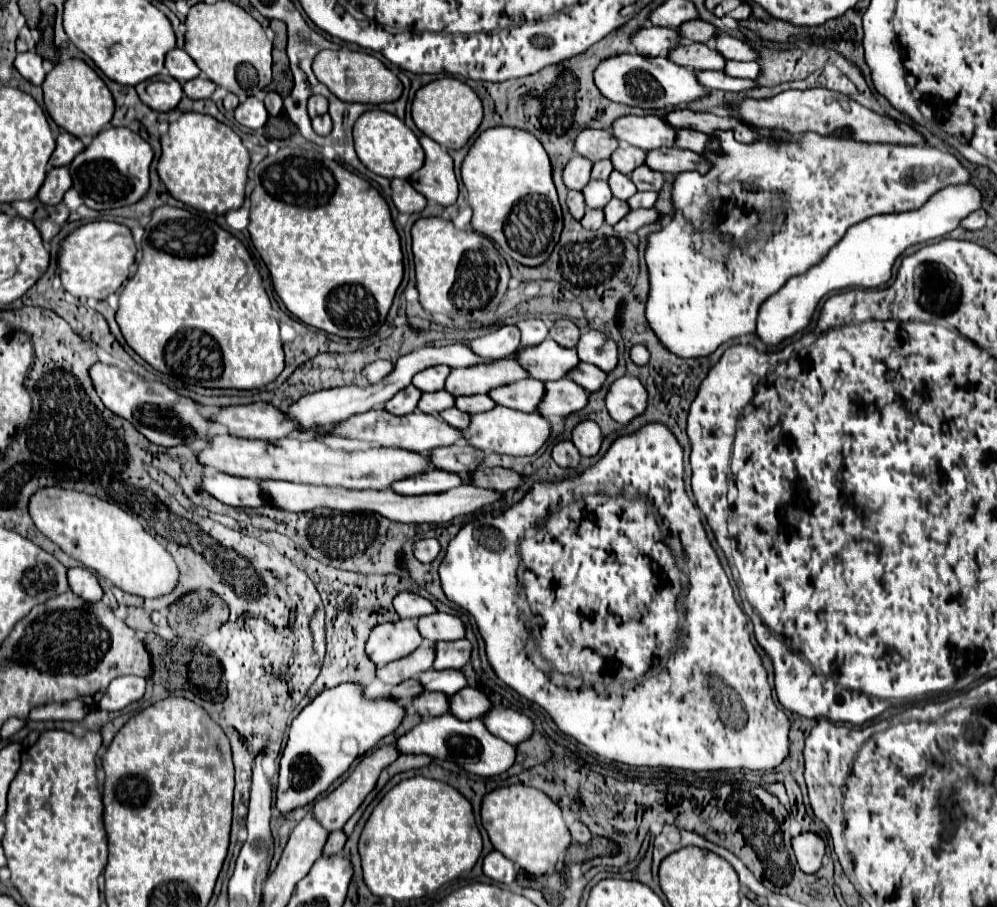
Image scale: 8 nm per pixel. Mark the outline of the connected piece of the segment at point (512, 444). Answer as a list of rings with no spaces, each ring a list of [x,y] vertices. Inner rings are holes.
[[[496,406],[488,412],[482,414],[474,414],[470,420],[470,426],[464,430],[464,440],[478,448],[484,450],[486,454],[510,454],[510,456],[530,456],[534,454],[538,448],[544,446],[544,442],[550,436],[550,426],[548,422],[532,412],[520,412],[520,410],[512,410],[512,408],[504,408],[504,406]]]

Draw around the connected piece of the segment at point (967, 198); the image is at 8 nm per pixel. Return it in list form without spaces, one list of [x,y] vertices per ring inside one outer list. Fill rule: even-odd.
[[[958,184],[946,186],[944,190],[936,192],[924,208],[900,214],[880,214],[870,216],[868,220],[854,224],[848,228],[844,238],[826,254],[826,258],[812,266],[808,272],[790,278],[774,296],[770,296],[758,312],[758,330],[756,334],[762,338],[764,344],[778,346],[786,338],[808,328],[812,316],[816,312],[818,302],[830,290],[844,290],[844,288],[878,288],[886,284],[892,276],[892,266],[896,258],[910,246],[922,244],[934,238],[940,238],[954,228],[958,228],[960,220],[966,218],[970,212],[980,208],[980,192],[972,184]]]

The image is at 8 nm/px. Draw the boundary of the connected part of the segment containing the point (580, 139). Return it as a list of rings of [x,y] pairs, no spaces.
[[[580,130],[574,140],[574,154],[588,160],[604,160],[618,148],[618,140],[608,130]]]

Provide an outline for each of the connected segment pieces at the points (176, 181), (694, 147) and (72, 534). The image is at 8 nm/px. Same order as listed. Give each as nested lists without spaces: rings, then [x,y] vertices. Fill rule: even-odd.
[[[184,112],[178,120],[170,122],[168,132],[160,136],[160,144],[162,156],[156,170],[162,184],[176,200],[212,214],[226,214],[242,206],[250,156],[240,136],[230,126],[206,114]]]
[[[680,128],[676,130],[676,148],[692,150],[692,152],[704,152],[704,144],[708,142],[708,136],[690,128]]]
[[[44,488],[30,498],[30,516],[36,528],[68,556],[108,578],[120,590],[142,598],[160,598],[176,590],[180,572],[170,552],[114,502],[76,490]]]

